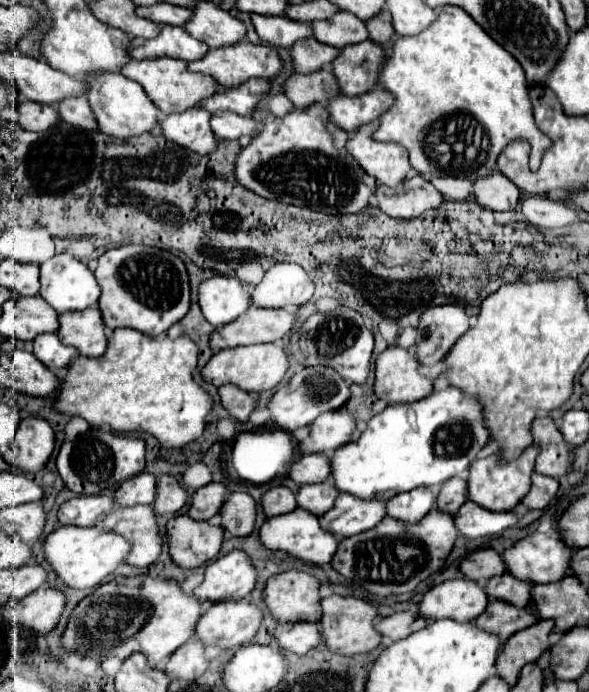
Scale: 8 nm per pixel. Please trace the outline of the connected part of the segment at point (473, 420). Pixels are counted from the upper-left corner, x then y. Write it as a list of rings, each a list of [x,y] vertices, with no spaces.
[[[449,386],[413,404],[387,406],[381,414],[373,416],[357,440],[351,440],[349,444],[341,446],[331,456],[333,486],[339,492],[349,492],[363,500],[377,496],[395,496],[399,492],[407,492],[419,486],[435,488],[441,482],[469,470],[469,464],[477,458],[477,452],[487,444],[487,440],[489,434],[483,426],[483,414],[477,400]]]

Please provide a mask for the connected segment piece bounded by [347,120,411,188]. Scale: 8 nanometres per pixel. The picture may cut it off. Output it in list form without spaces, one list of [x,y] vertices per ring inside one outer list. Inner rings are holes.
[[[377,120],[361,126],[355,134],[351,134],[347,150],[349,154],[353,154],[357,164],[367,170],[367,174],[377,178],[379,184],[397,188],[407,180],[411,164],[405,154],[405,148],[373,140],[373,132],[377,128],[379,128]]]

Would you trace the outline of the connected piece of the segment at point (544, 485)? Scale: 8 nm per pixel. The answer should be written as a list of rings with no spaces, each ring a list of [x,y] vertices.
[[[533,474],[531,488],[525,494],[525,498],[521,500],[521,504],[525,504],[527,508],[545,508],[549,504],[549,500],[555,496],[557,488],[559,488],[559,482],[555,478]]]

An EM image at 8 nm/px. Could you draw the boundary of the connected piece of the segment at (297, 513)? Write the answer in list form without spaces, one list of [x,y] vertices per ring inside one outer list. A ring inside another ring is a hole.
[[[295,508],[293,512],[287,512],[281,516],[267,518],[263,522],[263,526],[259,528],[259,540],[269,550],[287,552],[303,562],[317,564],[317,566],[331,562],[331,558],[335,554],[335,546],[337,546],[337,538],[319,526],[319,518],[301,508]]]

